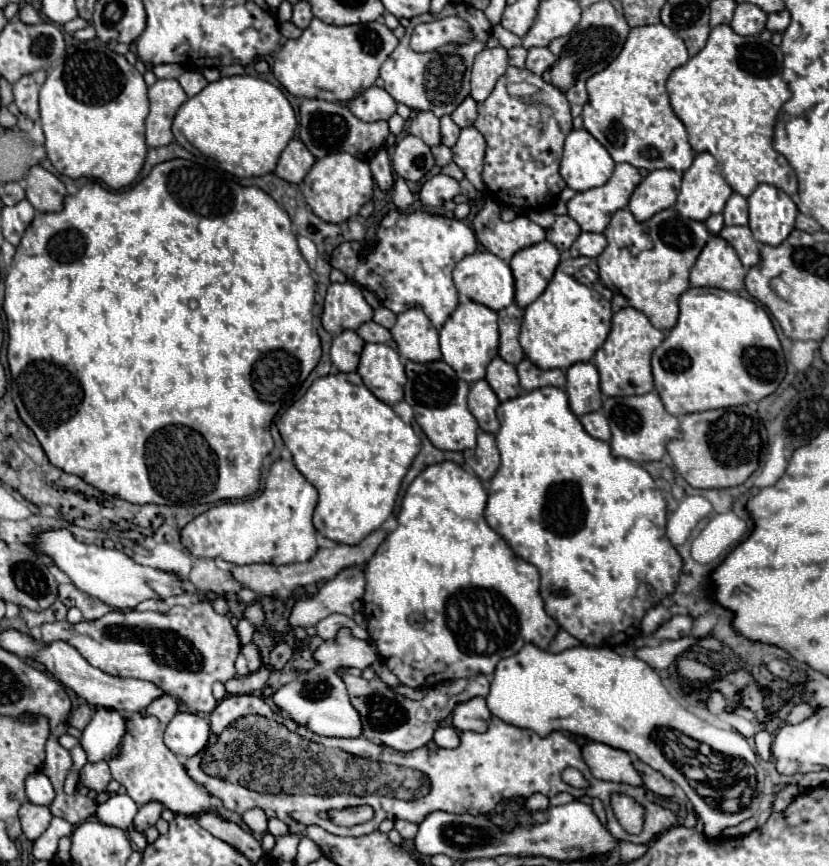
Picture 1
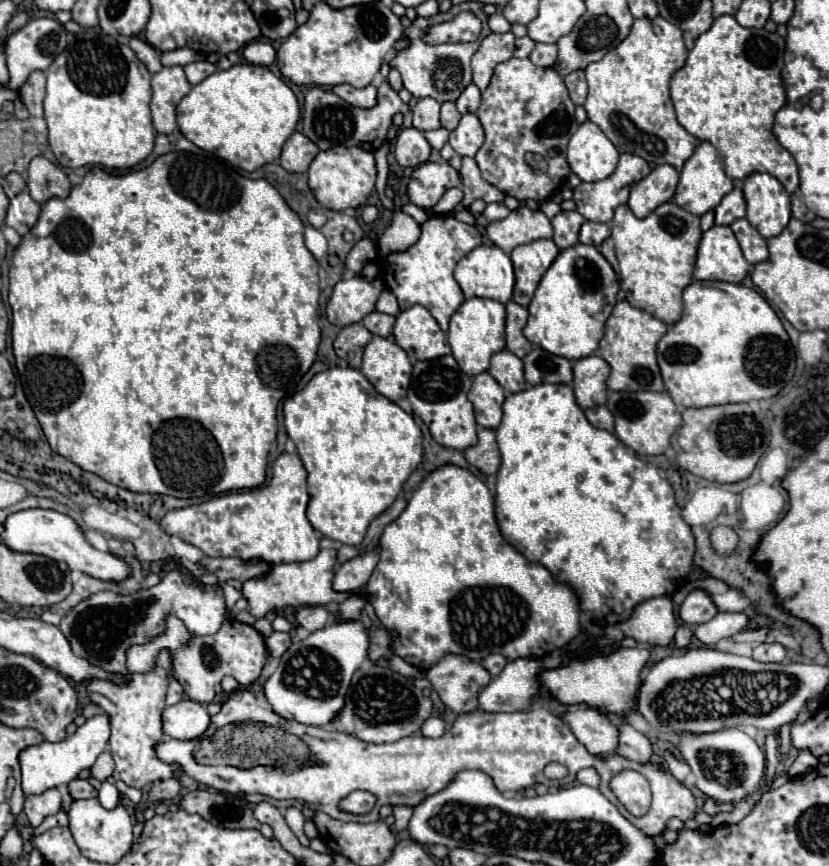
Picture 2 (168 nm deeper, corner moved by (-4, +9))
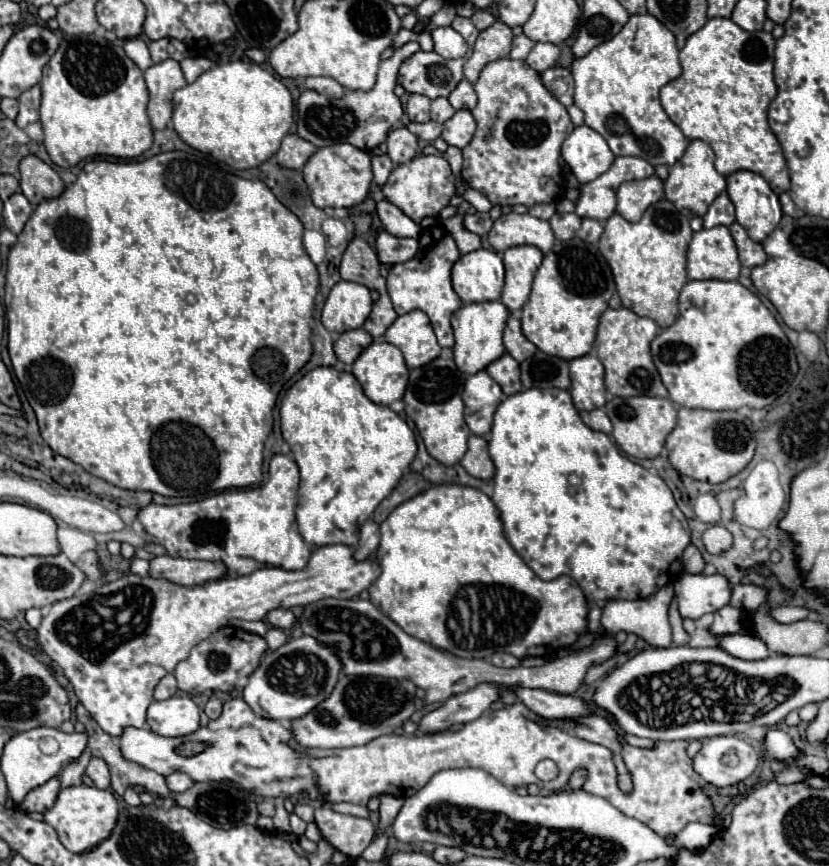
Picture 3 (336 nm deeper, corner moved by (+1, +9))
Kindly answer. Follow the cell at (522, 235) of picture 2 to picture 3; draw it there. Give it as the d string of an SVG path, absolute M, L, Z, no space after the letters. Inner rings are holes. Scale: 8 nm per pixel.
M509 212L493 222L493 228L489 232L489 242L497 252L521 244L535 246L541 252L549 252L549 248L555 242L555 236L549 222L539 220L531 214Z

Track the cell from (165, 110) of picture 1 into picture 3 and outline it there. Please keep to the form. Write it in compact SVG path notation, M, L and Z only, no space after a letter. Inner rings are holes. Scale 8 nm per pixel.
M173 58L149 66L143 74L151 94L147 104L147 116L155 130L163 130L171 120L173 92L187 84L185 76L181 72L179 62Z

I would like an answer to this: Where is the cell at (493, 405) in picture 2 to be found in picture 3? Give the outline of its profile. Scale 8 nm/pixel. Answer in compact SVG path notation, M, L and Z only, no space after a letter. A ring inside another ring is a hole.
M485 370L467 378L463 388L465 422L475 436L489 434L495 408L503 398L505 394L501 392L499 384Z

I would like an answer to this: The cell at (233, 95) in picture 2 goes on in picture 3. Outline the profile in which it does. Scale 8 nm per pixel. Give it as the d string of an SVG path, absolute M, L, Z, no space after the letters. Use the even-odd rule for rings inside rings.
M255 62L215 64L173 96L173 126L191 148L231 168L249 170L269 160L293 124L293 98L287 86Z

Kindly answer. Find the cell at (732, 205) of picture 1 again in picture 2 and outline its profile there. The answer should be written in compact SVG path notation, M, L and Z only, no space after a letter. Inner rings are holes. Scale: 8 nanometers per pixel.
M740 184L734 186L730 194L722 198L722 202L716 208L716 224L732 224L738 218L746 216L746 200L742 194Z

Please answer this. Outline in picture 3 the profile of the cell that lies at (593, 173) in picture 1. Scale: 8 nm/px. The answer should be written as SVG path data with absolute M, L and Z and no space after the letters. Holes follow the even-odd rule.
M577 126L561 146L561 156L569 164L579 184L587 184L609 170L615 154L599 132L589 126Z

